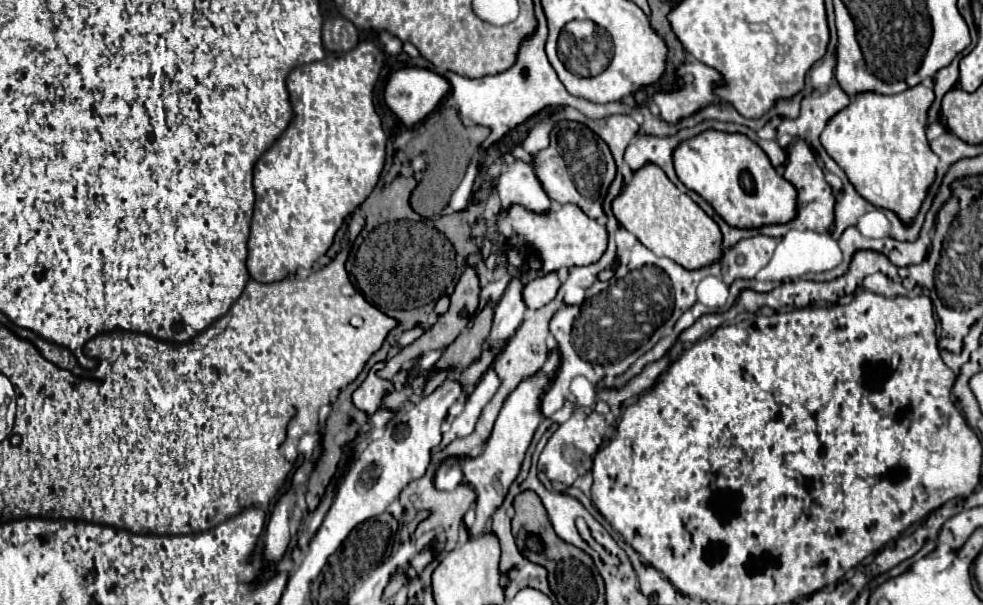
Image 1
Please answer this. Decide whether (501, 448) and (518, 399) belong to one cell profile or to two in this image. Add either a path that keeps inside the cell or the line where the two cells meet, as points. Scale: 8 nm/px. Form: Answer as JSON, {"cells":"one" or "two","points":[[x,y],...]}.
{"cells":"one","points":[[510,424]]}

